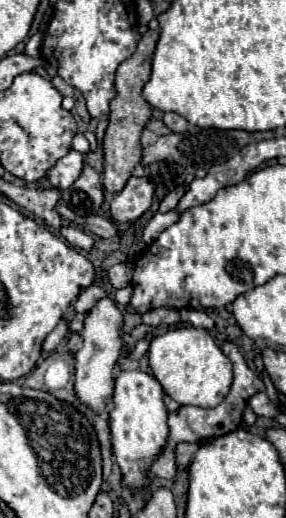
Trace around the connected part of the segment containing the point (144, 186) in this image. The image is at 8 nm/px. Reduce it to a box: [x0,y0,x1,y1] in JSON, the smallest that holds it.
[110,176,154,222]

